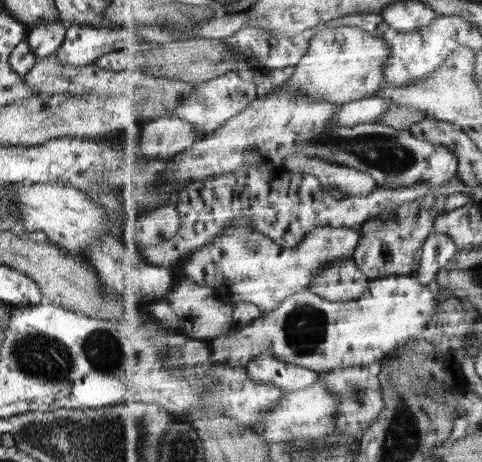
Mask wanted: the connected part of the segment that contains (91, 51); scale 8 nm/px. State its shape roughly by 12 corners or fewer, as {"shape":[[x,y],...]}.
{"shape":[[71,25],[55,52],[68,66],[94,63],[109,43],[98,28]]}

